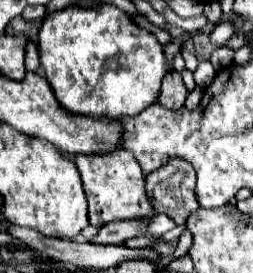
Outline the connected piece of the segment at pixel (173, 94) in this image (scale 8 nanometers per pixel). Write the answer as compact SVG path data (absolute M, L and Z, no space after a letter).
M168 71L168 75L162 79L162 89L158 95L158 103L166 109L180 109L186 101L186 87L178 71Z

